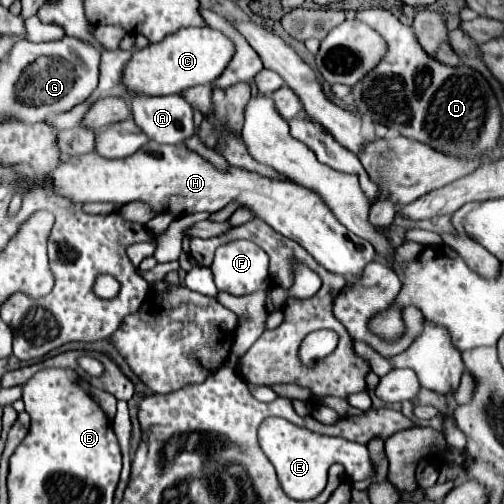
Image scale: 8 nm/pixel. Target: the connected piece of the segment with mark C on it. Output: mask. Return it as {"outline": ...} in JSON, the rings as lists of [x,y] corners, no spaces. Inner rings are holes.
{"outline":[[[212,27],[180,29],[172,35],[166,35],[160,43],[150,43],[148,47],[136,51],[124,67],[122,83],[128,89],[136,89],[146,95],[182,93],[194,85],[214,83],[232,61],[232,55],[234,43],[230,37],[222,35],[222,31]]]}

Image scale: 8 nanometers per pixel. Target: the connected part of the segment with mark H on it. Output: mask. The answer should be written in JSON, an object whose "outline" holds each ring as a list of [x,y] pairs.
{"outline":[[[148,141],[140,151],[136,151],[136,155],[124,159],[106,159],[96,153],[72,157],[52,171],[52,181],[56,183],[56,191],[72,201],[110,201],[126,205],[140,199],[150,203],[154,211],[172,211],[176,217],[198,211],[216,213],[236,199],[244,207],[250,207],[252,213],[272,229],[300,243],[324,269],[342,275],[348,287],[354,287],[362,277],[364,267],[376,259],[374,247],[344,229],[314,191],[290,181],[270,181],[258,173],[238,167],[230,167],[228,173],[220,173],[184,145],[160,145]]]}

